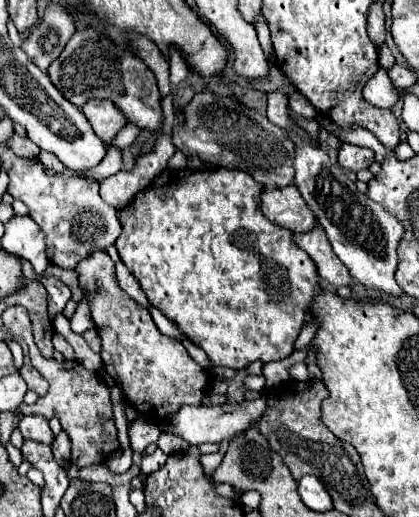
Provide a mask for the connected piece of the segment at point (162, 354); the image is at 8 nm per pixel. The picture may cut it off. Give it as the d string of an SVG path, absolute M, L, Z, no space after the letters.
M96 250L88 258L84 258L78 266L78 286L88 294L88 304L92 312L92 320L96 324L96 330L102 338L102 364L104 370L120 384L126 400L142 414L144 418L154 420L154 424L162 424L170 412L176 412L182 404L200 404L200 398L206 394L206 388L210 384L210 374L198 366L182 346L182 342L172 340L168 336L162 336L160 330L156 328L150 312L142 308L140 304L134 304L122 288L118 288L118 280L114 280L114 262L108 256L106 250Z

